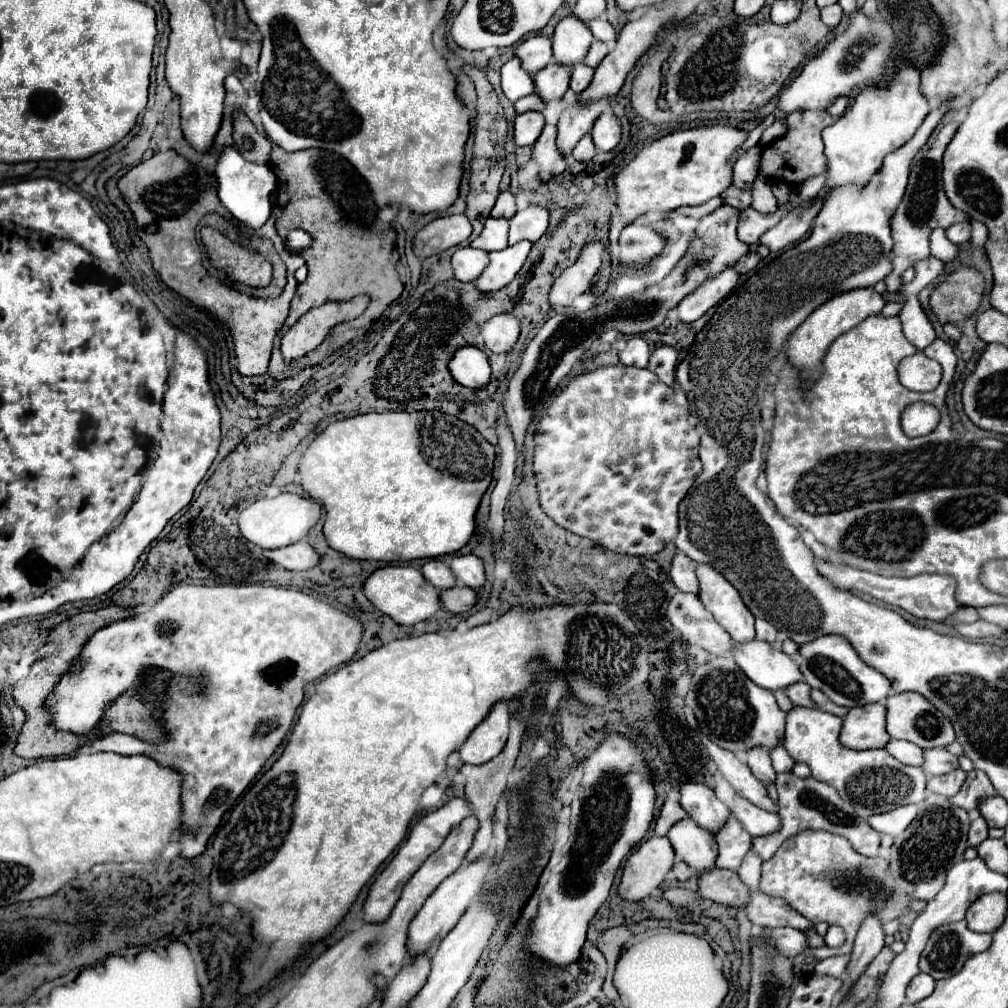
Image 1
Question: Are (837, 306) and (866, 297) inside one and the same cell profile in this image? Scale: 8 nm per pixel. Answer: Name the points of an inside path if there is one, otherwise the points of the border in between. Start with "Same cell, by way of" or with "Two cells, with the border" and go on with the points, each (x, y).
Same cell, by way of (852, 298)

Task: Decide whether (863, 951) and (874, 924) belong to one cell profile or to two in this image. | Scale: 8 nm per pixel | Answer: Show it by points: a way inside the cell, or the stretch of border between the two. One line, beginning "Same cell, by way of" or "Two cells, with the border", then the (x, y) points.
Same cell, by way of (873, 945)

